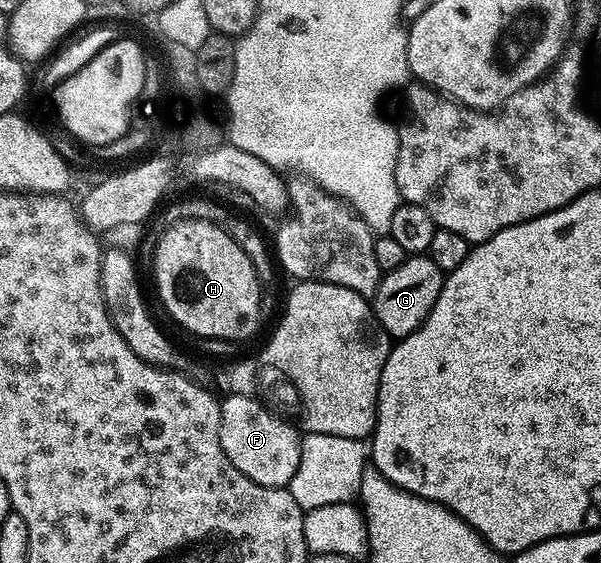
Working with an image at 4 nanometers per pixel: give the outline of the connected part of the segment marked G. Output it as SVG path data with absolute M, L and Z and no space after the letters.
M408 256L404 264L400 264L400 268L383 273L378 281L378 289L372 295L372 305L378 322L391 339L404 339L422 326L422 321L428 316L428 312L432 312L440 296L443 281L444 271L436 268L436 264L428 256Z

